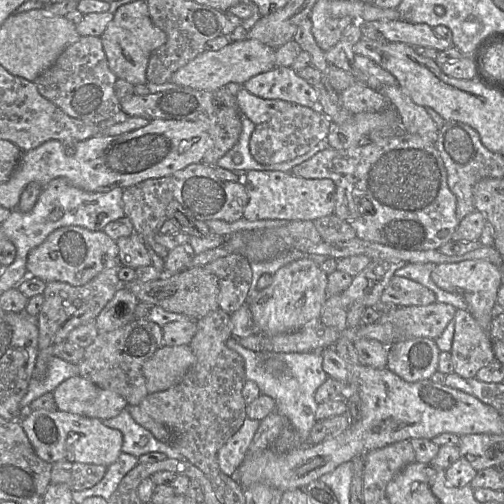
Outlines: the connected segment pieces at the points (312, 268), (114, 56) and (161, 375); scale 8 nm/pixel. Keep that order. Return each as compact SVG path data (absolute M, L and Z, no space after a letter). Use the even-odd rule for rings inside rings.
M302 258L280 268L273 275L273 282L258 292L250 304L253 321L260 333L276 335L295 332L318 322L323 305L328 298L328 275L315 261Z
M146 1L123 4L100 36L110 70L117 78L132 85L146 84L146 70L151 53L166 42L166 34L151 20Z
M189 345L159 347L143 365L148 394L167 390L178 383L195 361Z

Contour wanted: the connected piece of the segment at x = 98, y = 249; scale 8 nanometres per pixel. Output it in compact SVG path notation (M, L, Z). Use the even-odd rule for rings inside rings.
M80 226L61 227L52 232L28 254L27 270L44 282L60 281L83 286L105 268L120 262L117 243L103 231L91 231Z

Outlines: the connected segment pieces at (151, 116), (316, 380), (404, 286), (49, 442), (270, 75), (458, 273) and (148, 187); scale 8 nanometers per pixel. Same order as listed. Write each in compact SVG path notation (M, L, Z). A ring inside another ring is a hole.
M176 87L154 94L133 94L120 101L120 108L129 117L140 117L149 121L164 119L203 122L211 137L211 147L207 150L202 162L209 166L217 166L218 160L237 144L242 131L237 98L223 88L204 91L189 87Z
M236 337L227 340L227 347L243 358L246 380L255 382L261 394L275 400L276 412L290 421L301 436L302 442L307 442L317 422L315 413L318 403L315 401L315 392L329 377L323 369L322 353L255 352L244 348Z
M393 276L380 301L388 306L427 306L436 302L436 296L416 281Z
M26 410L20 420L36 454L51 464L58 461L110 466L122 453L123 434L107 427L98 418L90 418L60 410Z
M275 67L260 73L245 82L244 87L263 99L279 99L309 108L319 108L317 89L301 78L292 67Z
M480 259L442 263L436 265L433 269L431 278L442 290L460 295L467 303L467 311L471 313L480 327L488 334L493 319L492 309L496 304L497 292L502 284L501 273L497 267Z
M171 176L147 179L123 189L122 207L133 226L141 235L160 233L168 219L166 210L174 200Z

